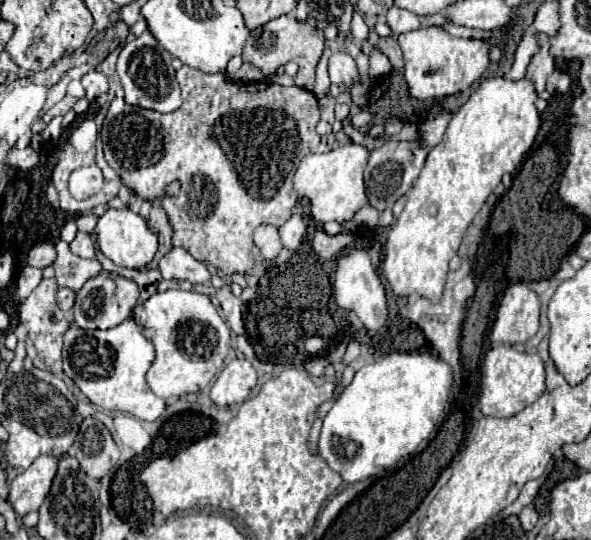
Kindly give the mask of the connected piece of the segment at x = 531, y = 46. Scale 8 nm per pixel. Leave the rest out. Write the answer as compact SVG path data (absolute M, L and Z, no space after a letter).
M527 31L519 45L517 45L517 51L515 51L515 63L513 63L513 69L507 73L507 79L509 81L517 81L517 79L523 79L525 77L525 71L531 63L531 57L539 51L539 39L537 39L537 31Z

